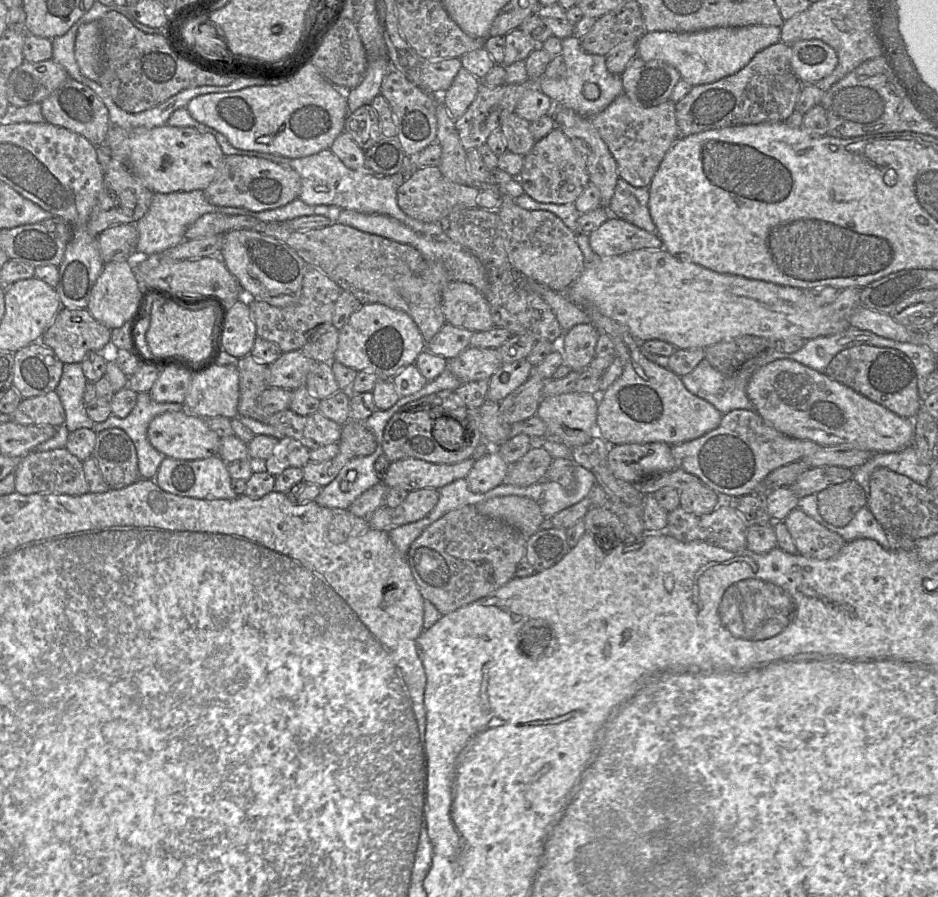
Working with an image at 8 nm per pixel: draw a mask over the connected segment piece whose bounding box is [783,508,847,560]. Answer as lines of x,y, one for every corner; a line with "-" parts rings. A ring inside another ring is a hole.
797,508
792,510
783,522
797,552
808,558
830,559
847,543
840,535
829,531

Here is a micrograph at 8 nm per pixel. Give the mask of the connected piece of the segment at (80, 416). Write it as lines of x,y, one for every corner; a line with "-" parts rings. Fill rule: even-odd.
64,363
57,392
65,410
65,425
69,432
80,428
92,429
95,423
88,417
83,400
86,385
81,363

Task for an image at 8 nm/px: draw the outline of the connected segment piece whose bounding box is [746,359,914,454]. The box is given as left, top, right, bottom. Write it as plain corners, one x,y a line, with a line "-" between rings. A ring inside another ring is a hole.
780,359
758,368
746,394
754,410
778,432
821,446
852,446
871,453
900,452
914,441
914,419
902,418
831,378
794,360

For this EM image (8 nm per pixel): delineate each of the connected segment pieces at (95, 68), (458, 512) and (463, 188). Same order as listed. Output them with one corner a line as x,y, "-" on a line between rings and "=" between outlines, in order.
98,21
82,24
76,34
74,54
81,73
88,79
99,81
99,51
101,30
=
468,505
450,511
429,525
411,544
406,561
418,589
441,615
466,606
488,596
515,577
518,564
525,557
527,539
512,526
480,514
475,506
=
425,167
416,169
398,188
397,204
409,217
432,223
441,221
453,209
478,208
477,196
479,193
480,191
475,187
450,181
438,167

